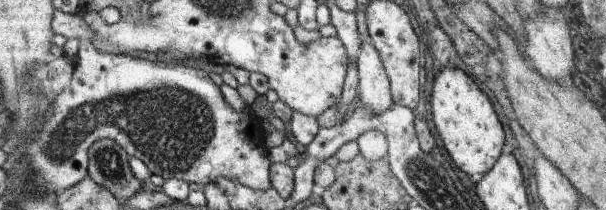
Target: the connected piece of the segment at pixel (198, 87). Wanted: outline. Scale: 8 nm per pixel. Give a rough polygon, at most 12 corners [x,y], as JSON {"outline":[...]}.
{"outline":[[98,50],[38,123],[34,191],[112,139],[153,175],[266,191],[251,111],[209,71]]}

